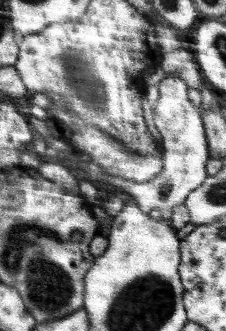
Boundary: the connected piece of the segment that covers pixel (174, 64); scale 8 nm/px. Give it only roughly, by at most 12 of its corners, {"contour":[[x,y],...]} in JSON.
{"contour":[[185,43],[161,53],[159,66],[166,73],[182,73],[190,88],[202,93],[204,78],[194,52]]}

